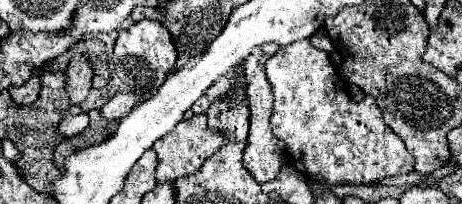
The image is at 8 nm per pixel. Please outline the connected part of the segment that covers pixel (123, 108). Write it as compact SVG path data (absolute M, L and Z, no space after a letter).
M117 93L113 99L109 99L103 107L101 107L101 113L107 121L111 119L123 119L133 107L137 105L137 95L133 93Z

